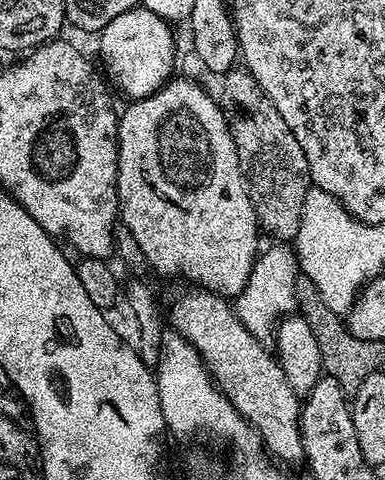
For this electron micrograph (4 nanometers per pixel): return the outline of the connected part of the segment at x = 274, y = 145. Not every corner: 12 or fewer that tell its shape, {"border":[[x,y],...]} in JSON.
{"border":[[248,68],[224,73],[221,112],[260,231],[299,234],[303,146]]}

